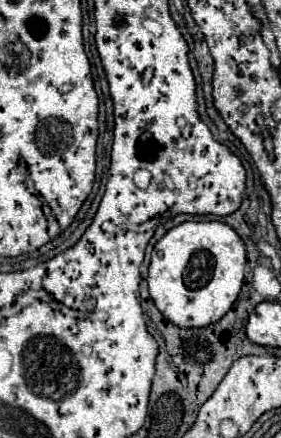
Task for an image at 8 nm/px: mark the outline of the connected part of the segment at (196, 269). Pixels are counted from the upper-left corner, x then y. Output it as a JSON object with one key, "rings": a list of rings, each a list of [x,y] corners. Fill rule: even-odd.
{"rings":[[[184,221],[172,227],[152,249],[148,287],[160,313],[182,327],[206,327],[222,319],[244,283],[246,247],[222,221]]]}

